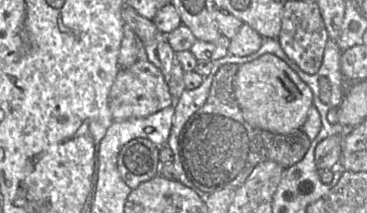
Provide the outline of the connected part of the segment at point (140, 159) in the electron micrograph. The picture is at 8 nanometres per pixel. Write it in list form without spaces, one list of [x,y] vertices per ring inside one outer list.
[[[136,138],[122,147],[118,155],[118,171],[132,189],[159,175],[159,149],[146,138]]]

